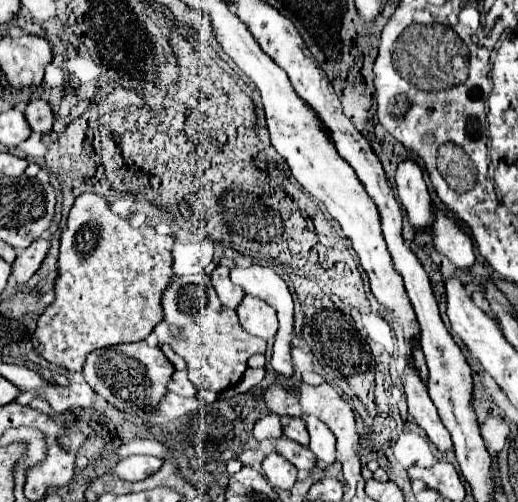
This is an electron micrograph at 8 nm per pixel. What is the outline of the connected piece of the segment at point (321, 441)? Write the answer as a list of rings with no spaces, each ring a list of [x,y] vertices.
[[[301,416],[301,420],[307,426],[307,432],[311,436],[311,452],[317,456],[317,460],[323,466],[329,466],[335,462],[335,436],[331,434],[331,430],[319,422],[319,418],[315,416]]]

